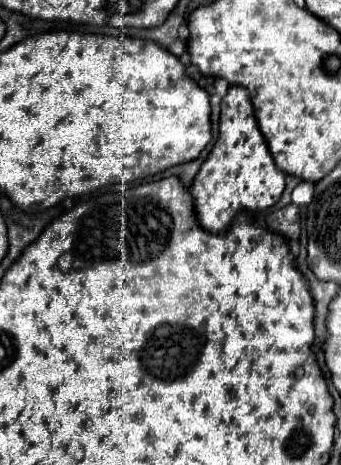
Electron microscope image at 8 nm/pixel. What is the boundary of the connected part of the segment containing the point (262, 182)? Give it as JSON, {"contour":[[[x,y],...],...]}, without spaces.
{"contour":[[[229,86],[229,92],[221,100],[219,138],[191,182],[191,196],[195,198],[199,224],[207,232],[223,232],[241,210],[257,212],[271,208],[281,198],[283,188],[285,174],[277,170],[271,152],[267,150],[247,90],[243,86]]]}

